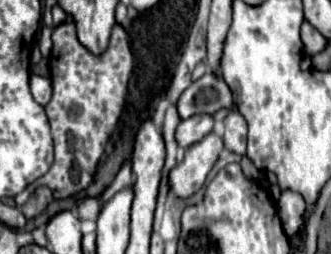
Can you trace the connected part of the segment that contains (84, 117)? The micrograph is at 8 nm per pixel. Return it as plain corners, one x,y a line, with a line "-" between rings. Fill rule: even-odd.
65,20
53,32
53,50
51,50
51,56
49,56
49,66
51,66
53,98
45,106
45,112
49,116
49,124
51,124
51,132
53,132
55,162
45,176
35,180
35,184
37,186
49,186
55,198
71,198
71,196
77,196
83,190
87,190
95,180
93,174
95,174
95,168
97,168
103,152
105,152
105,144
107,144
109,136
113,134
113,130
117,128
117,122
123,114
121,102
123,104
127,102
127,94
129,94
127,84
133,76
133,66
135,64
133,64
133,52
131,52
129,42
127,42
127,34
125,34
121,24
113,26
107,50
95,56
85,46
81,46
81,42
77,40
75,22

